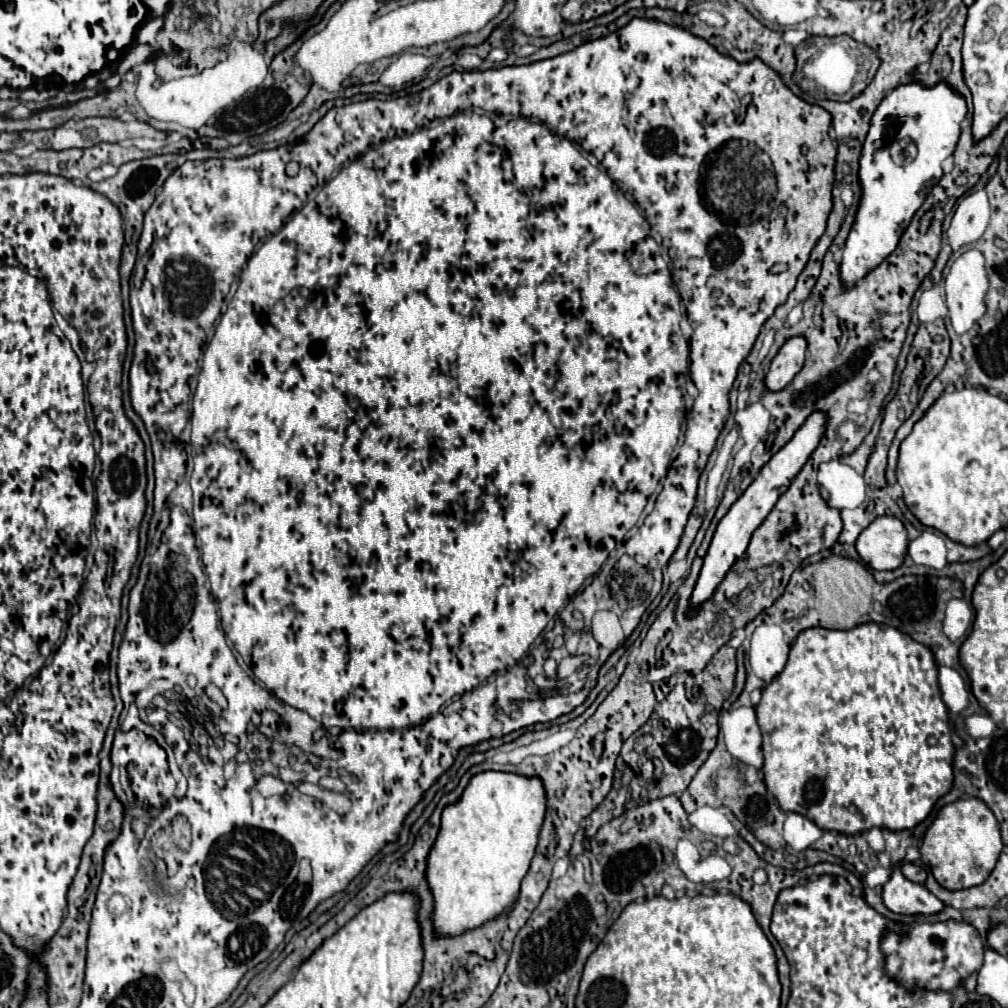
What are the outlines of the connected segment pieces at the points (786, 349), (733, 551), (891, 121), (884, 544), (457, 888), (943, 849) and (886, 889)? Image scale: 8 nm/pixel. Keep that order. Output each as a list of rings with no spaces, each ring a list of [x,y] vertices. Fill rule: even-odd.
[[[802,337],[788,339],[770,363],[770,369],[764,377],[766,389],[768,391],[784,389],[794,379],[794,375],[802,369],[804,359],[806,359],[806,341]]]
[[[814,411],[812,415],[808,415],[808,419],[794,433],[794,437],[778,453],[774,453],[770,457],[770,461],[760,469],[758,477],[750,483],[750,487],[738,497],[738,501],[722,517],[722,521],[718,523],[718,529],[716,529],[714,537],[712,537],[710,549],[708,549],[708,553],[704,557],[704,567],[702,567],[702,573],[698,577],[696,589],[692,593],[692,603],[694,605],[702,605],[706,599],[710,599],[710,595],[716,591],[718,583],[724,579],[726,571],[732,567],[732,563],[738,559],[738,555],[742,555],[746,551],[752,533],[762,525],[762,521],[766,519],[766,515],[776,505],[778,497],[788,489],[790,481],[798,475],[798,471],[808,461],[810,453],[818,447],[822,435],[826,431],[826,423],[828,423],[828,415],[824,411]]]
[[[920,81],[898,85],[882,99],[862,145],[858,173],[862,197],[840,263],[840,281],[844,287],[854,287],[858,279],[878,267],[896,249],[904,229],[926,199],[920,195],[920,189],[942,177],[942,163],[956,149],[966,111],[966,99],[946,81],[938,81],[934,87],[926,87]],[[902,139],[910,139],[918,149],[914,161],[908,165],[894,163],[890,155],[892,143]]]
[[[876,517],[856,539],[860,559],[878,571],[890,571],[902,565],[906,557],[908,533],[896,517]]]
[[[482,771],[474,775],[462,791],[462,797],[456,803],[446,805],[442,809],[440,831],[426,859],[426,881],[434,897],[432,925],[436,935],[462,935],[512,909],[520,891],[520,881],[528,873],[530,861],[534,857],[538,833],[544,823],[544,813],[546,791],[542,779],[504,771]]]
[[[964,797],[940,807],[920,845],[922,863],[930,867],[936,881],[950,891],[984,883],[986,875],[990,875],[990,871],[994,869],[1000,851],[1002,839],[998,821],[994,813],[986,807],[986,803],[978,797]]]
[[[892,867],[890,879],[882,887],[884,905],[900,915],[932,915],[944,909],[944,903],[930,895],[930,891],[914,881],[908,881],[900,867]]]

